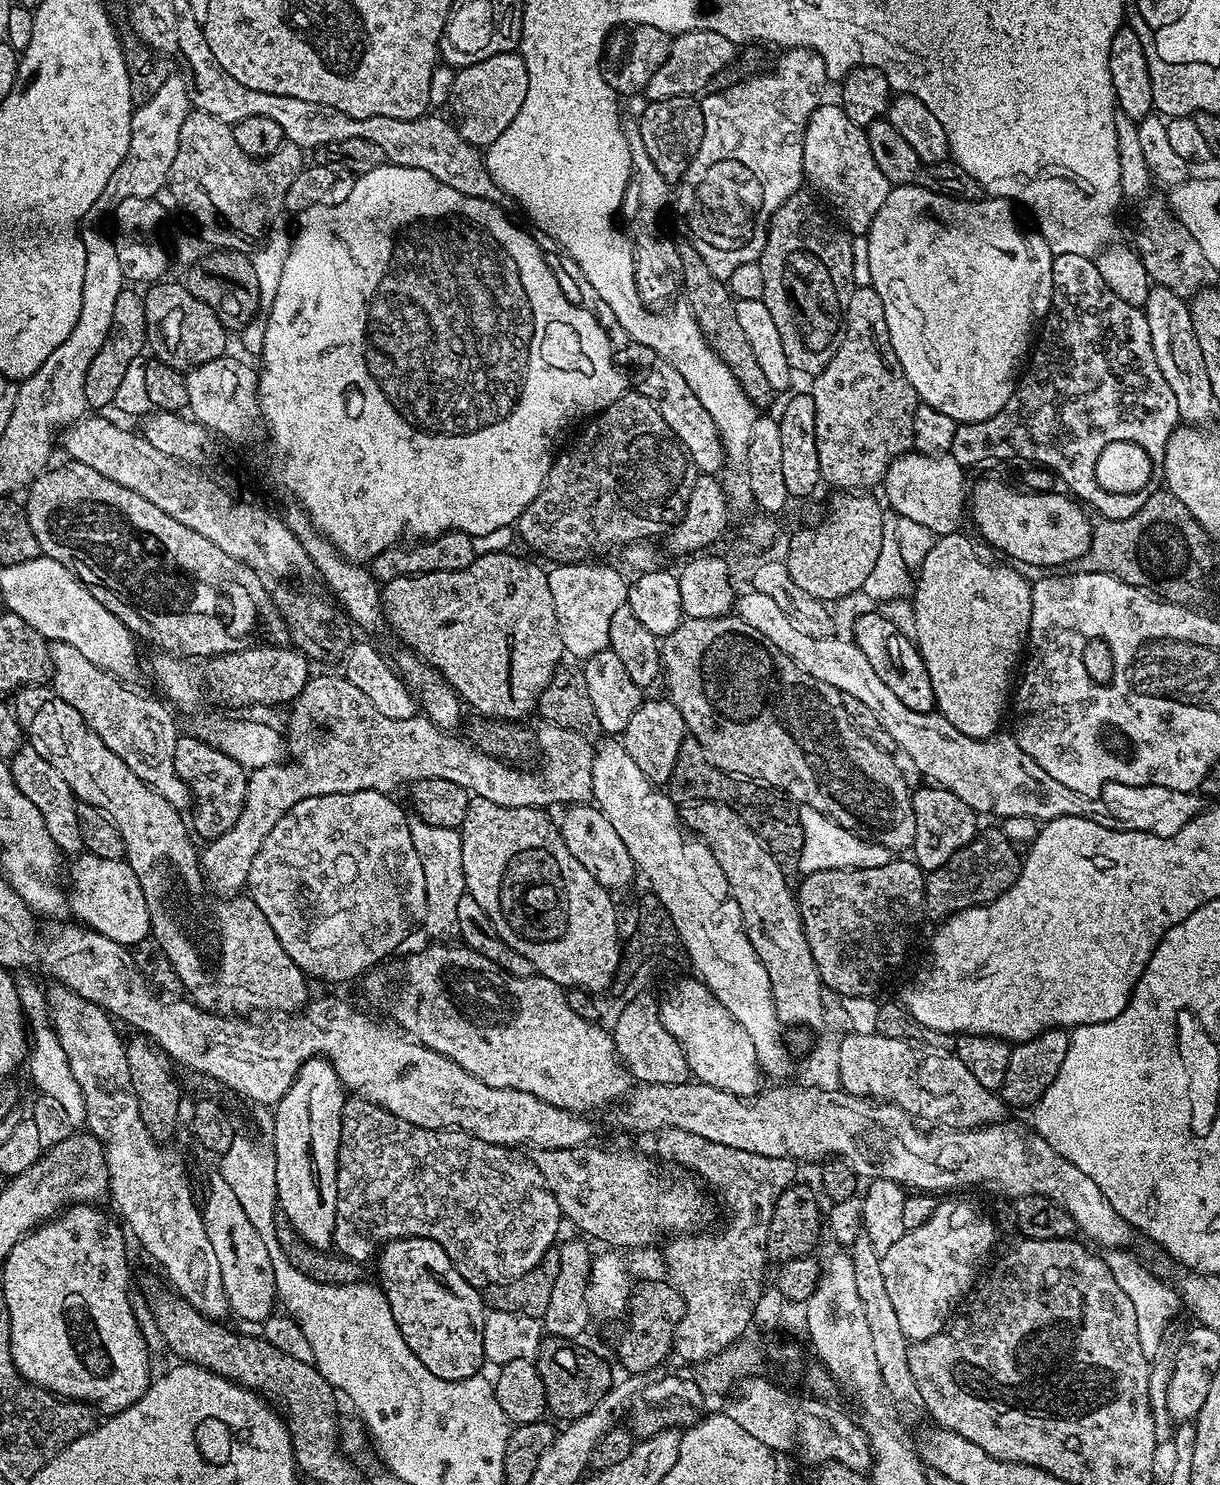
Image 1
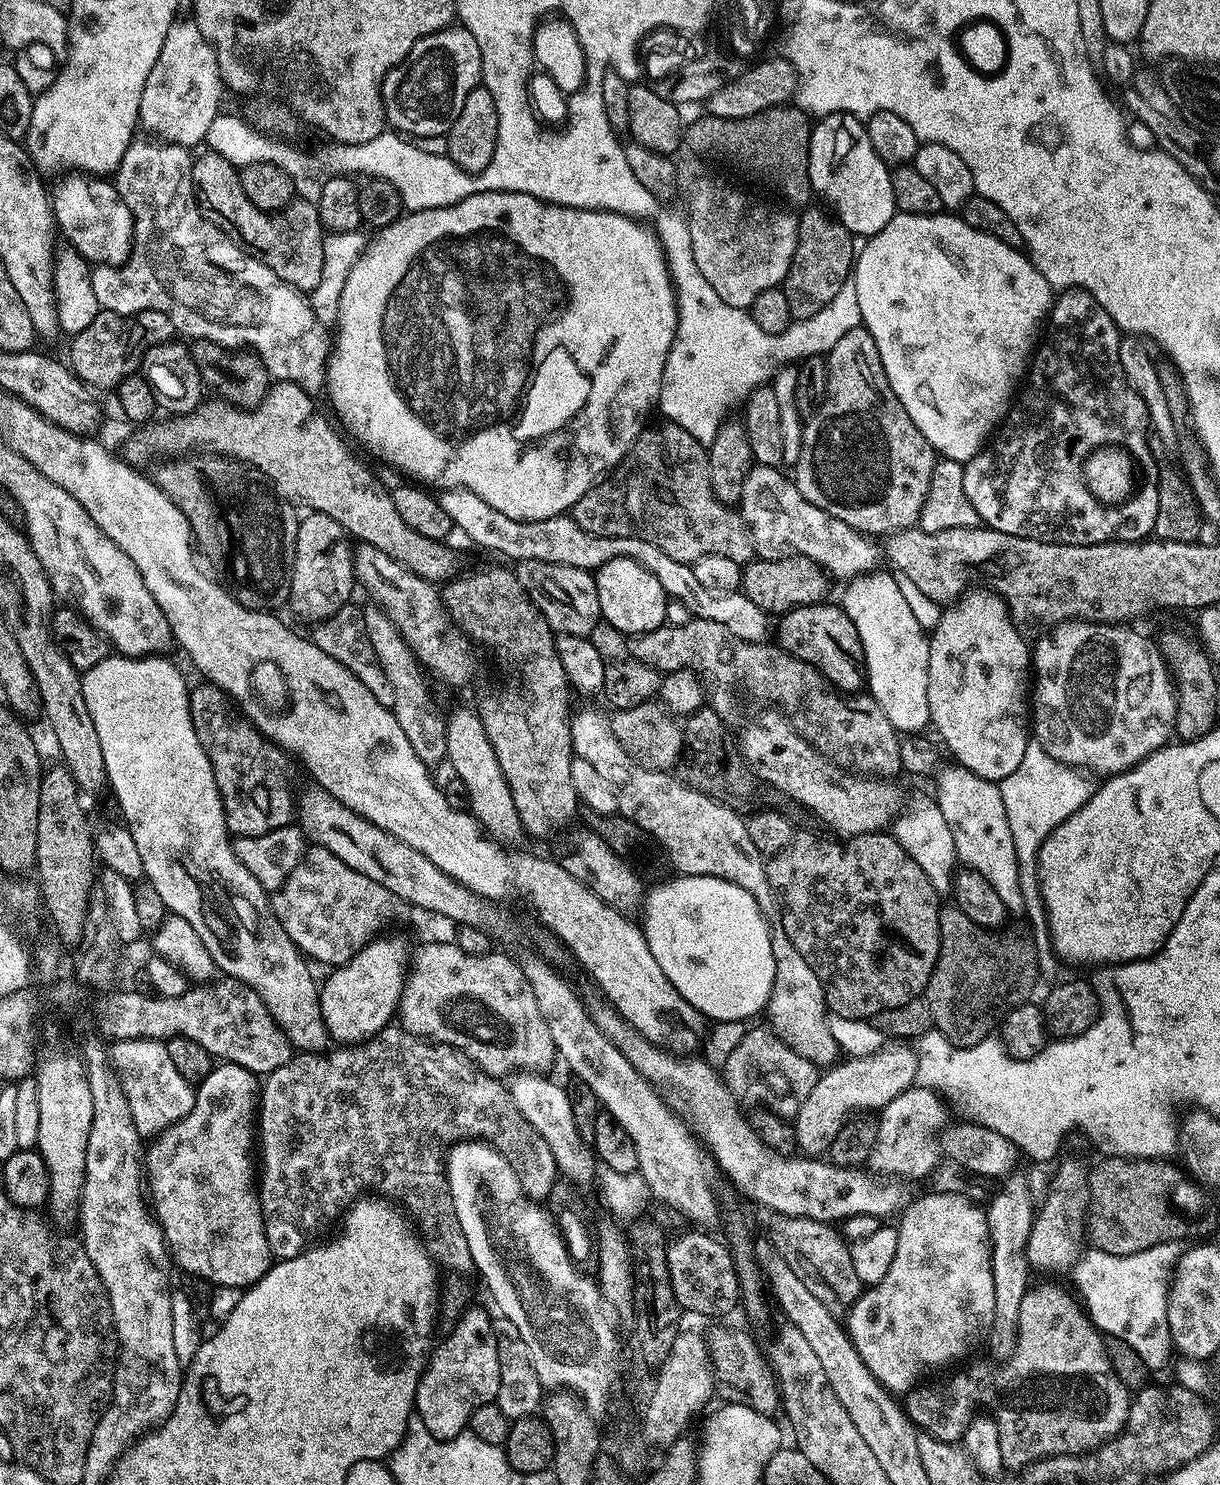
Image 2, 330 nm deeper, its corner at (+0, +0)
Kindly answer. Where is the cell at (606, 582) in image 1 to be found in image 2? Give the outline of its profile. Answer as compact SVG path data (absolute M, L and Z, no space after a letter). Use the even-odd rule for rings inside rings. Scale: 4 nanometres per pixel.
M522 560L515 565L514 571L518 582L522 582L522 590L526 590L536 609L552 627L553 633L591 637L594 626L601 623L602 617L596 579L589 569L562 566L554 562Z

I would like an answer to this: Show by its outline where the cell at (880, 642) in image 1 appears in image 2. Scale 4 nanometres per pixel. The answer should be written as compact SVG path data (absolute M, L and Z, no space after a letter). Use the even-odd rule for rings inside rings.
M828 603L804 604L801 608L792 608L783 613L777 619L780 620L777 624L775 621L774 640L783 652L797 656L802 662L813 664L841 692L852 694L866 680L862 667L864 651L860 646L858 632L854 630L854 624L844 613L843 607L839 603Z

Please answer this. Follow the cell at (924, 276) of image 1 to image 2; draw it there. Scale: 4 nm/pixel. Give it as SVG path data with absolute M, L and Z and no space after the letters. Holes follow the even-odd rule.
M897 212L890 218L890 222L886 222L886 226L882 226L882 230L878 230L878 234L867 237L861 244L864 245L861 248L859 245L855 253L854 271L850 278L858 294L858 310L863 327L867 328L874 338L874 346L878 346L878 358L882 358L886 378L898 402L906 406L906 414L910 414L914 426L922 430L922 438L926 438L926 442L930 442L933 450L943 459L966 462L974 458L981 448L989 443L990 437L999 429L1004 417L1008 415L1009 408L1014 403L1014 397L1025 379L1026 369L1034 355L1034 349L1041 339L1042 329L1052 311L1053 288L1021 249L1006 246L1006 242L970 226L967 219L956 214L923 216Z

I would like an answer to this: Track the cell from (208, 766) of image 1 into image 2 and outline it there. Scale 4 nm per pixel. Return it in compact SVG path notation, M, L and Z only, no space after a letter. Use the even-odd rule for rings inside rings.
M216 684L195 685L188 701L198 742L210 758L214 782L218 782L229 833L236 838L261 836L293 823L298 812L298 791L292 785L297 761L273 740L267 740Z

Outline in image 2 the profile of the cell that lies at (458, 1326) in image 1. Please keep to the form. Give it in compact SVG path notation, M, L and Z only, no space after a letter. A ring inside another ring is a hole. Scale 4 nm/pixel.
M470 1306L452 1332L435 1345L428 1369L418 1382L415 1415L436 1440L453 1440L468 1428L478 1406L495 1401L500 1385L498 1342L494 1338L493 1317L484 1308Z

